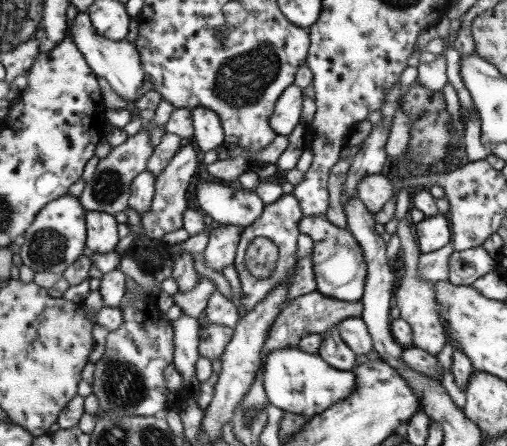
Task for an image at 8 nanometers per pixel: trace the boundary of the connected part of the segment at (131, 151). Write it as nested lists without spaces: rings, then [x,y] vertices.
[[[161,100],[154,110],[154,117],[145,129],[140,129],[134,135],[128,136],[129,140],[125,144],[113,147],[113,152],[109,154],[109,158],[100,160],[101,164],[97,168],[97,174],[89,182],[86,182],[87,188],[80,196],[86,211],[105,212],[117,216],[117,214],[125,213],[128,210],[133,182],[139,174],[147,171],[149,160],[156,148],[151,142],[151,132],[149,130],[154,126],[165,128],[175,109],[176,107],[168,100]]]

